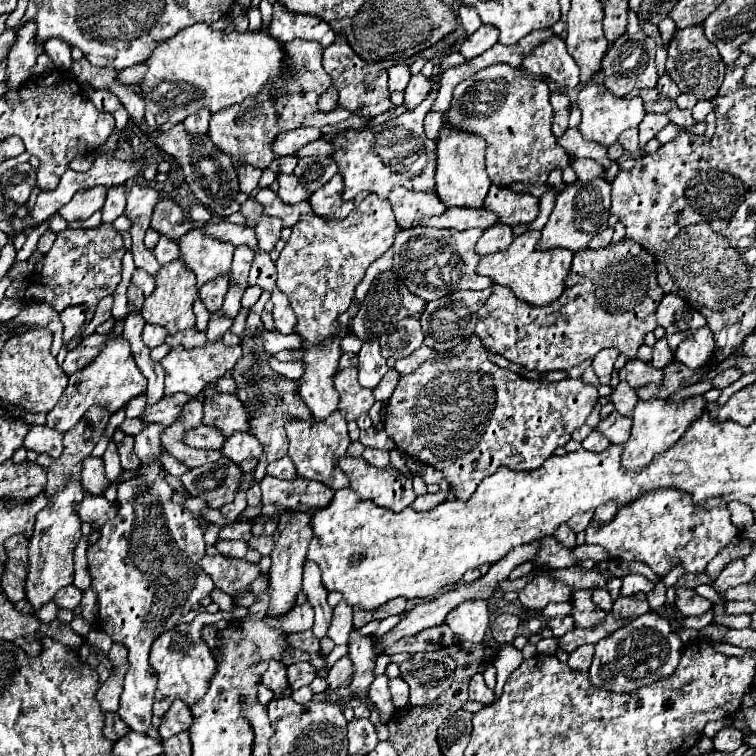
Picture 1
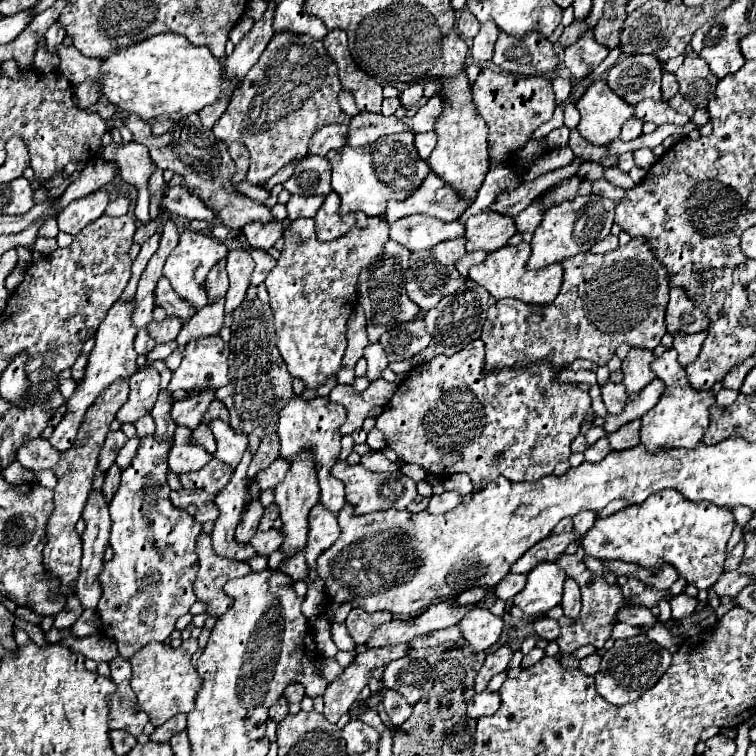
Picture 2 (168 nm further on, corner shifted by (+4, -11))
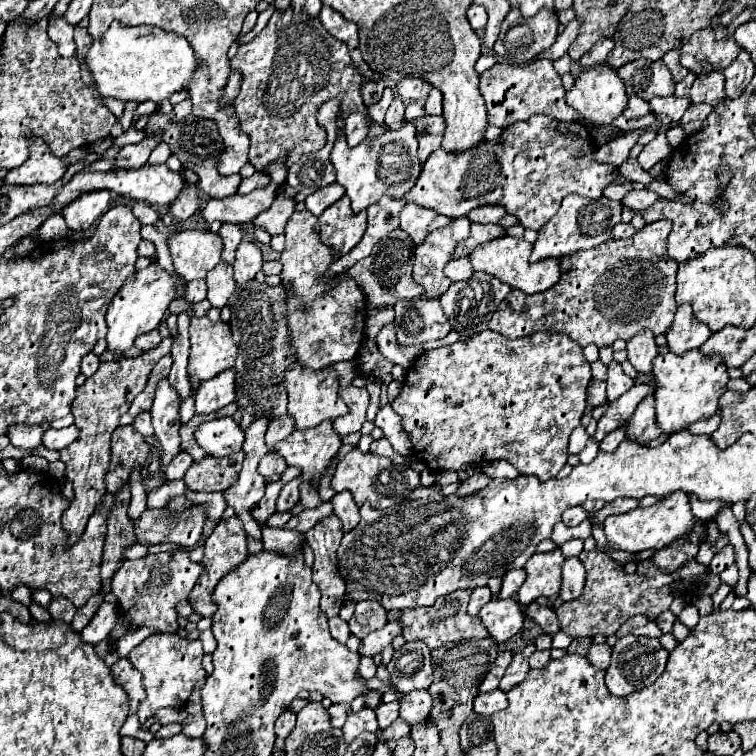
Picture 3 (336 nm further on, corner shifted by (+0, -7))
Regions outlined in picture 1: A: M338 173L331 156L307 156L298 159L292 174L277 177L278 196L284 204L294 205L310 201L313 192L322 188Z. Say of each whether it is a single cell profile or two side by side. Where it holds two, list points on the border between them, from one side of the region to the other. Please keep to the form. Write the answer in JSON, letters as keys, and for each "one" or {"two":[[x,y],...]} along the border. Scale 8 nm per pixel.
{"A":{"two":[[293,172],[295,177],[312,192]]}}

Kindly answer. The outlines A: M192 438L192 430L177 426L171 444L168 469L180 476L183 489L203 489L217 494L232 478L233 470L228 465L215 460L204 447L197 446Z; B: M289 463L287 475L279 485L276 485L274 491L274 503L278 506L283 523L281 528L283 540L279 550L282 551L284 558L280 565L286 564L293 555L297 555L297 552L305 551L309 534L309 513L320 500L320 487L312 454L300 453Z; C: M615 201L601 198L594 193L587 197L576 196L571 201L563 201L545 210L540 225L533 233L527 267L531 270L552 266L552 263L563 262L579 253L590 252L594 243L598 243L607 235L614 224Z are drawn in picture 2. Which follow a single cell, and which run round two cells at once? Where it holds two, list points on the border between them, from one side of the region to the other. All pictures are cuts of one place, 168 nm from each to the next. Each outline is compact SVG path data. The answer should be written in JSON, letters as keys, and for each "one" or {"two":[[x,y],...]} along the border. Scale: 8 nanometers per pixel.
{"A":{"two":[[213,459],[210,459],[197,470],[184,472],[180,476]]},"B":"one","C":"one"}

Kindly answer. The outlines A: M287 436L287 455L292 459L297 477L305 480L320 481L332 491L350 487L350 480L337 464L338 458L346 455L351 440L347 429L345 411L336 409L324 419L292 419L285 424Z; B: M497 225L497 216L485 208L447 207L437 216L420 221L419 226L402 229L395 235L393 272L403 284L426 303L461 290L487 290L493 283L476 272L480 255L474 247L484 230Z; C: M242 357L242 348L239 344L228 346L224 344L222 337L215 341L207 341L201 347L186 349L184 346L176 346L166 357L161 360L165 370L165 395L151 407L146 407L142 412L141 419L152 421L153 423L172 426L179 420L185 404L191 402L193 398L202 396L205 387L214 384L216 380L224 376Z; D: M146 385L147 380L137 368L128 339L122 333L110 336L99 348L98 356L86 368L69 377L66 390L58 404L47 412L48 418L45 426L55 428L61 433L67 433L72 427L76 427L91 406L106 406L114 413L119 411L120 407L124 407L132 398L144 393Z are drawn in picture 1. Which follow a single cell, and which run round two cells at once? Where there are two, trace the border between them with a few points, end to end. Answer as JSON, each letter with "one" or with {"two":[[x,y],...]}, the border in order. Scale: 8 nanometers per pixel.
{"A":"one","B":{"two":[[419,225],[460,230],[480,227],[483,230]]},"C":{"two":[[164,395],[183,392],[192,398]]},"D":"one"}

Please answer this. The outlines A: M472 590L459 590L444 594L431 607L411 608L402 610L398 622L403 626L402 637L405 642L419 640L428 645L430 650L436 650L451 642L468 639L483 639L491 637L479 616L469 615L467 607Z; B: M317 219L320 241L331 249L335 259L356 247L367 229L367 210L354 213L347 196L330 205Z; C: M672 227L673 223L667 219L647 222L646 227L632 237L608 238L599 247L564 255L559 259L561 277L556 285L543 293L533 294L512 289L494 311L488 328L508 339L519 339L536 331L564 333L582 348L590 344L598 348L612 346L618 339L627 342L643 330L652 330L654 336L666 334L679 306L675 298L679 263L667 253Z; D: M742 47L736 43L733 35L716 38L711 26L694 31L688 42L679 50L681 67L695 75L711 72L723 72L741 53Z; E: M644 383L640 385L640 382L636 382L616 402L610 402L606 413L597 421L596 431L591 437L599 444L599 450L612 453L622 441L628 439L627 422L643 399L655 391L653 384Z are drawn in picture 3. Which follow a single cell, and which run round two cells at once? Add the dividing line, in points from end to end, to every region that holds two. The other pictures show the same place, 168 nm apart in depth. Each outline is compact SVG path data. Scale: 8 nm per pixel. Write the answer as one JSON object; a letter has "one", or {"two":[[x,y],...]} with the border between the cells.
{"A":"one","B":"one","C":"one","D":"one","E":{"two":[[625,426],[623,425],[612,430],[599,444]]}}

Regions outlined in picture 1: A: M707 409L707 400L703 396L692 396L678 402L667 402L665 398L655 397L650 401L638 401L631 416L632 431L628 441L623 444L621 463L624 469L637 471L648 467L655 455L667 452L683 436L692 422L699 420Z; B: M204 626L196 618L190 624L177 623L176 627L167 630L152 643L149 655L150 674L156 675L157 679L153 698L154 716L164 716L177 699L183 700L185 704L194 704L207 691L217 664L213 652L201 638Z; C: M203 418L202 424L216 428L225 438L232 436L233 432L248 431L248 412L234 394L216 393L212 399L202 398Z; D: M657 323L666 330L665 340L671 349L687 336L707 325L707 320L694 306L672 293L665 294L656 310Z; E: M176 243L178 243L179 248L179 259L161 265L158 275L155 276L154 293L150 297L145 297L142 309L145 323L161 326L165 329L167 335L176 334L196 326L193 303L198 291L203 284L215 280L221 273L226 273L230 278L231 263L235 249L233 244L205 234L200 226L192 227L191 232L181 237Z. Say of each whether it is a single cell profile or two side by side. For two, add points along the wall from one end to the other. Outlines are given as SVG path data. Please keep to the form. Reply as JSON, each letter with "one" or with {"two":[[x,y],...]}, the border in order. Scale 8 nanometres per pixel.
{"A":"one","B":"one","C":"one","D":"one","E":{"two":[[179,258],[195,277],[197,291]]}}

